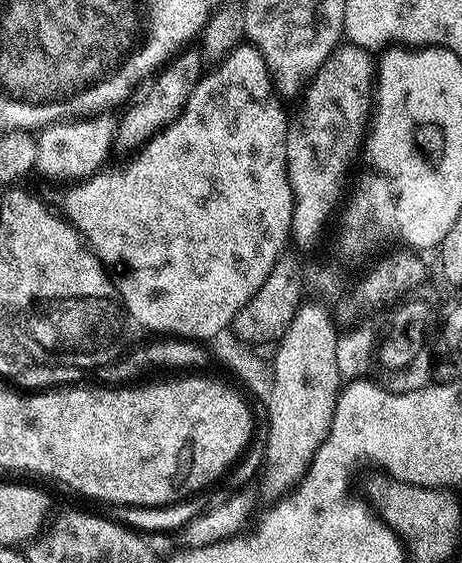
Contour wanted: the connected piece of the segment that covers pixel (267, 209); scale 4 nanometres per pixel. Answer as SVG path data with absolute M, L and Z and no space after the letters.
M243 42L228 58L215 65L199 79L192 90L182 113L168 127L162 129L148 143L138 149L136 158L123 172L99 171L77 183L66 196L66 212L69 223L82 233L91 250L112 273L116 281L117 297L125 309L125 315L134 319L142 328L163 337L181 337L184 340L209 342L216 334L227 331L234 315L260 290L272 270L272 266L283 255L282 247L291 239L294 217L294 195L286 174L286 129L288 112L282 109L276 95L274 82L262 55L253 44Z

